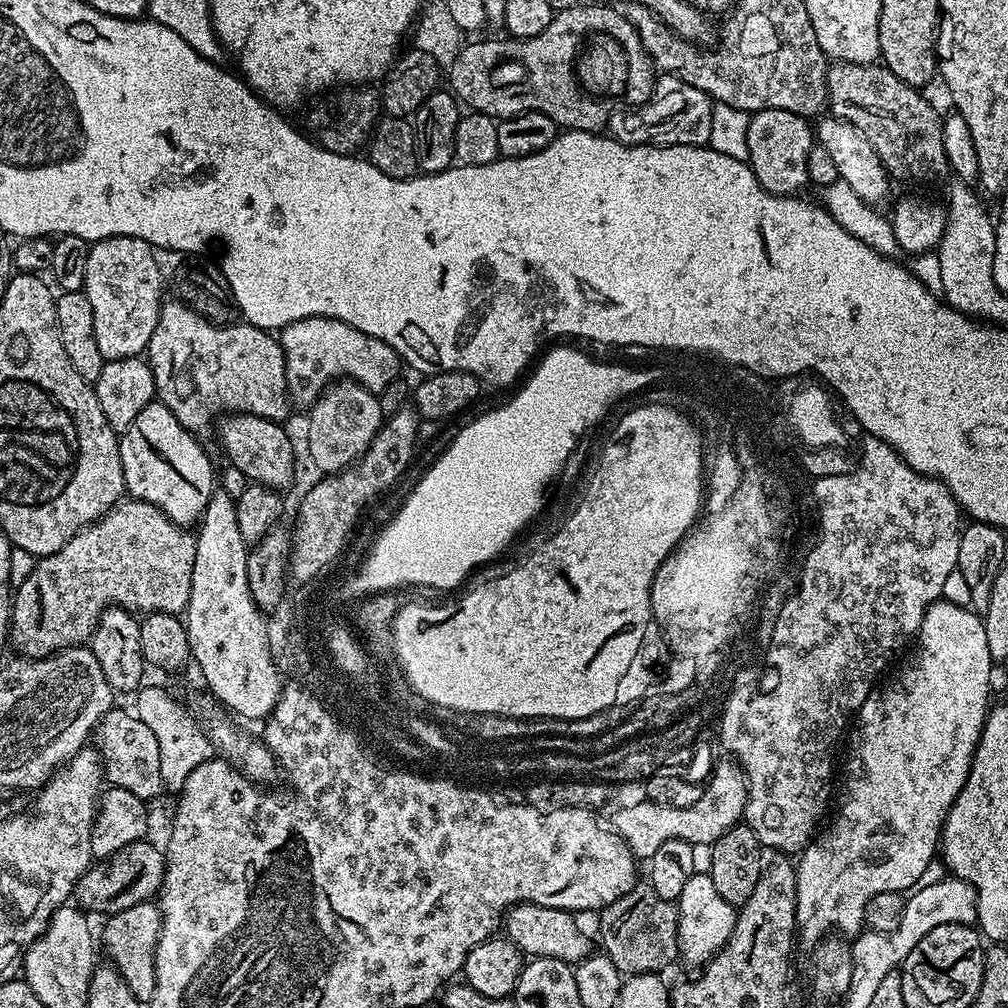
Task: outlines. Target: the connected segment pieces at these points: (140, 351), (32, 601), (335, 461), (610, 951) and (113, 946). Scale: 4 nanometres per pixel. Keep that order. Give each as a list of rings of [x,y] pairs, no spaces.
[[[133,236],[97,240],[89,247],[83,292],[86,298],[90,298],[90,310],[94,310],[94,338],[98,341],[98,350],[104,361],[143,357],[147,353],[154,326],[158,326],[160,305],[166,296],[164,276],[160,273],[160,264],[155,255],[157,256],[157,253],[150,242]]]
[[[131,498],[121,499],[119,504],[115,504],[105,516],[101,516],[92,524],[88,524],[78,534],[74,534],[74,538],[70,538],[70,542],[66,542],[66,546],[62,546],[62,550],[58,550],[49,556],[41,556],[35,561],[36,564],[28,572],[28,577],[20,584],[20,589],[15,589],[12,597],[12,619],[10,621],[10,644],[14,649],[17,648],[21,657],[37,660],[43,656],[52,656],[56,652],[61,652],[67,648],[81,647],[85,642],[91,641],[92,632],[96,628],[96,624],[100,620],[100,615],[106,609],[113,605],[127,608],[133,614],[147,614],[150,612],[171,612],[180,614],[188,607],[188,599],[190,598],[190,578],[194,574],[194,554],[196,553],[196,537],[189,529],[181,528],[170,518],[166,518],[166,514],[162,514],[162,510],[158,510],[158,506],[150,506],[150,502],[142,502],[141,500],[133,500]]]
[[[341,378],[328,385],[307,409],[308,416],[308,456],[317,468],[317,473],[331,474],[343,472],[356,463],[367,450],[370,442],[378,434],[385,416],[380,409],[379,395],[366,390],[355,380]]]
[[[637,882],[622,898],[599,909],[598,916],[603,955],[614,962],[621,977],[659,973],[672,959],[677,959],[680,951],[677,905],[666,898],[658,898],[651,884]]]
[[[145,902],[138,906],[130,906],[130,910],[122,910],[118,914],[107,917],[104,924],[104,944],[102,940],[102,952],[110,961],[112,967],[118,970],[118,974],[122,974],[122,978],[126,982],[126,986],[130,986],[130,990],[136,995],[141,1002],[146,1002],[154,994],[156,989],[156,947],[158,946],[158,938],[160,937],[160,910],[155,903]]]

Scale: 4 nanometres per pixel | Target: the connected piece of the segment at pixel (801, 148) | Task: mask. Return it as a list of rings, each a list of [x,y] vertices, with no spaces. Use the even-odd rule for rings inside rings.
[[[777,107],[763,108],[749,117],[747,126],[748,165],[758,182],[767,192],[774,196],[790,196],[799,193],[803,184],[809,183],[808,160],[809,152],[814,146],[814,130],[809,119],[793,111],[778,110]]]

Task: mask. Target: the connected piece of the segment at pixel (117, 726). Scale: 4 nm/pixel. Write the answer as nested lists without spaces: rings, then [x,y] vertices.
[[[114,706],[101,718],[94,733],[94,747],[100,753],[104,775],[111,787],[130,790],[130,794],[138,794],[138,798],[152,802],[159,792],[165,791],[158,738],[154,738],[154,730],[150,730],[146,722],[142,722],[140,717],[131,711],[128,712],[123,712],[120,706]]]

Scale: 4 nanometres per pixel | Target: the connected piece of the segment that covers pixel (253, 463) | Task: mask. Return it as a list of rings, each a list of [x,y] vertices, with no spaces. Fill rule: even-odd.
[[[245,412],[228,414],[219,421],[220,444],[228,455],[227,463],[242,470],[249,482],[284,490],[296,472],[296,452],[283,423],[251,416]]]

